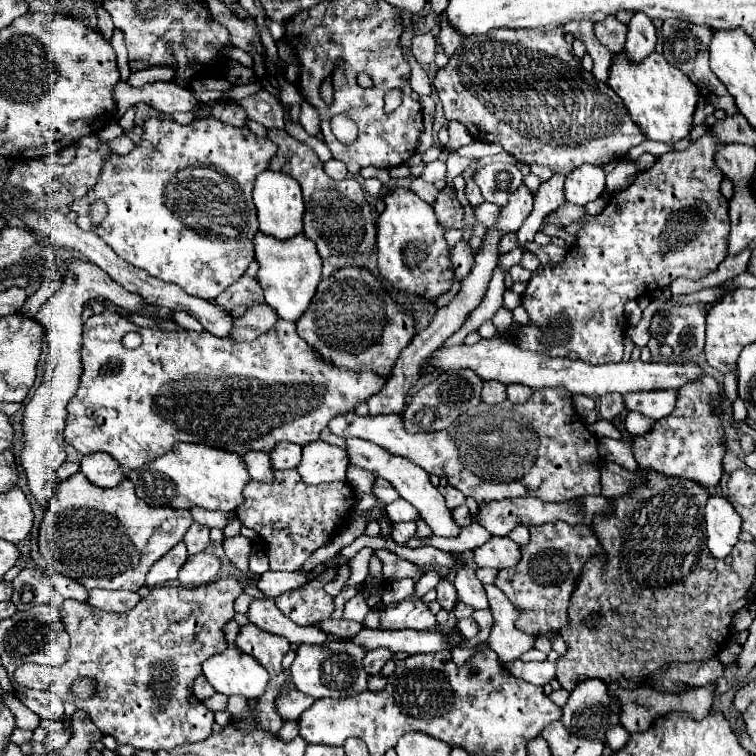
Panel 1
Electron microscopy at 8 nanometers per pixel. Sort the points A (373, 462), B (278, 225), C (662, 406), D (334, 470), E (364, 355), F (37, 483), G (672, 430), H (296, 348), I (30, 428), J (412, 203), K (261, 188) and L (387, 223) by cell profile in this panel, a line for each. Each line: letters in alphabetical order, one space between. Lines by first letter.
A
B K
C
D
E
F I
G
H
J L

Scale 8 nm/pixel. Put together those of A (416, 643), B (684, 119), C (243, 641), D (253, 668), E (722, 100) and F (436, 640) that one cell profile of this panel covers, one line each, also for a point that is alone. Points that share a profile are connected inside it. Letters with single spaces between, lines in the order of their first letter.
A F
B
C
D
E

